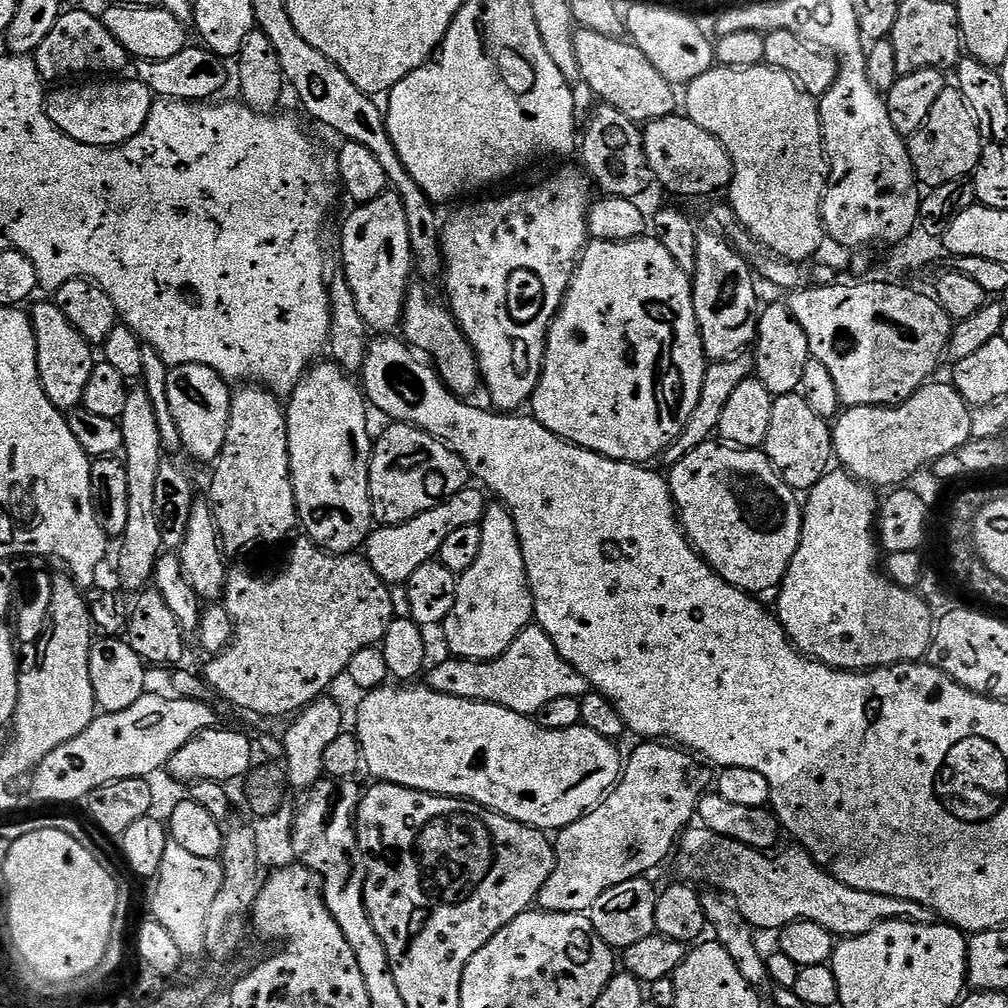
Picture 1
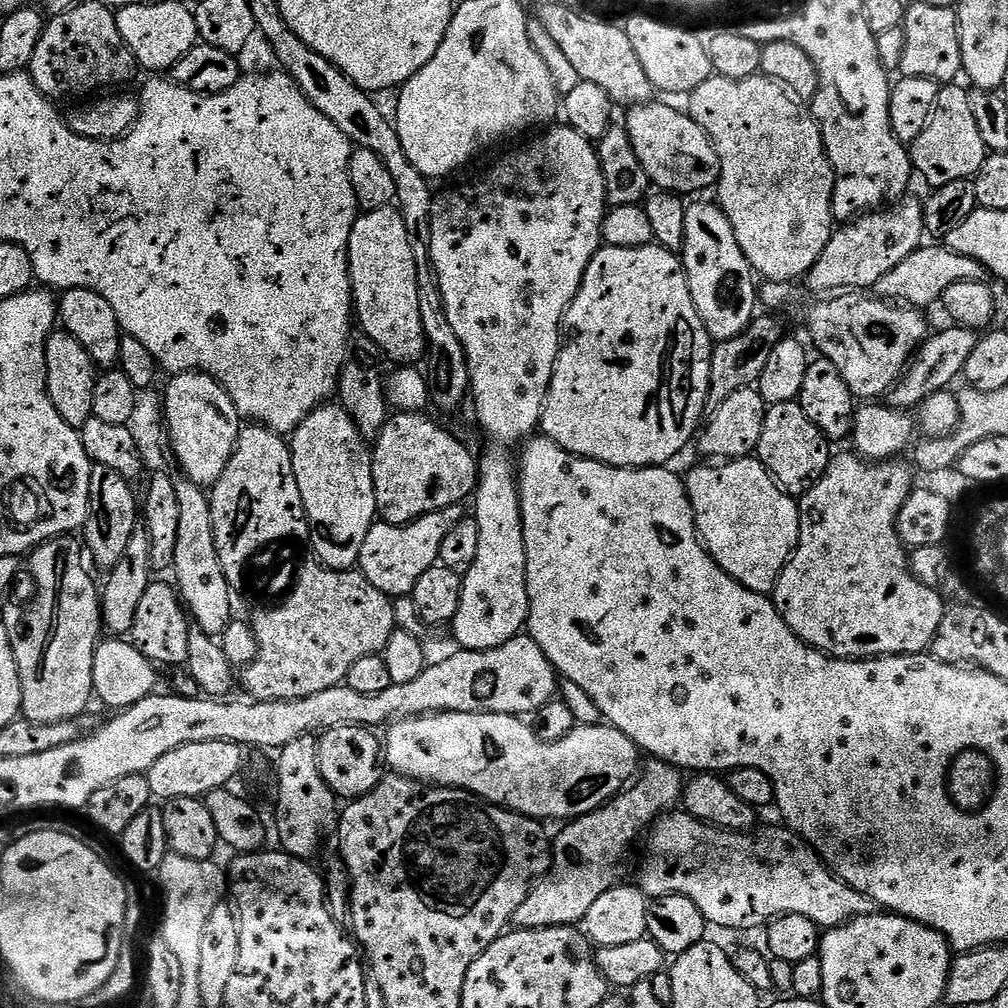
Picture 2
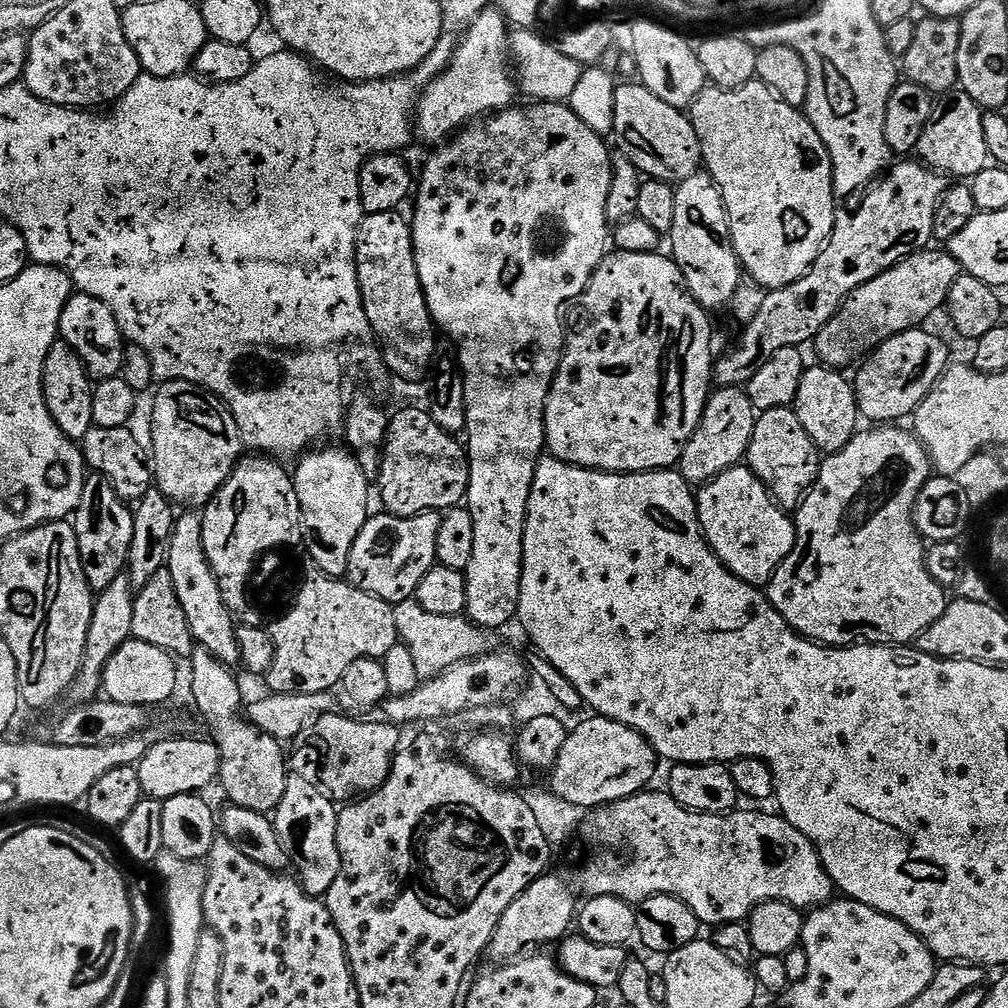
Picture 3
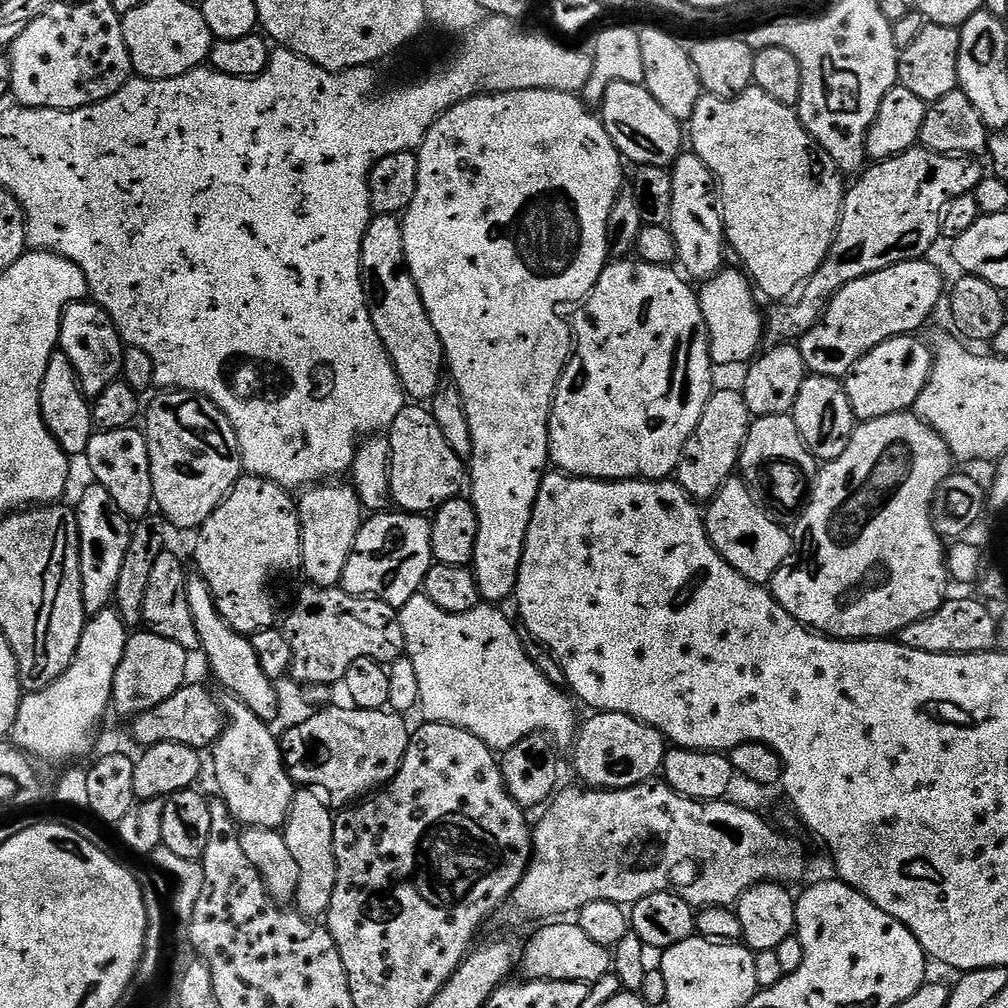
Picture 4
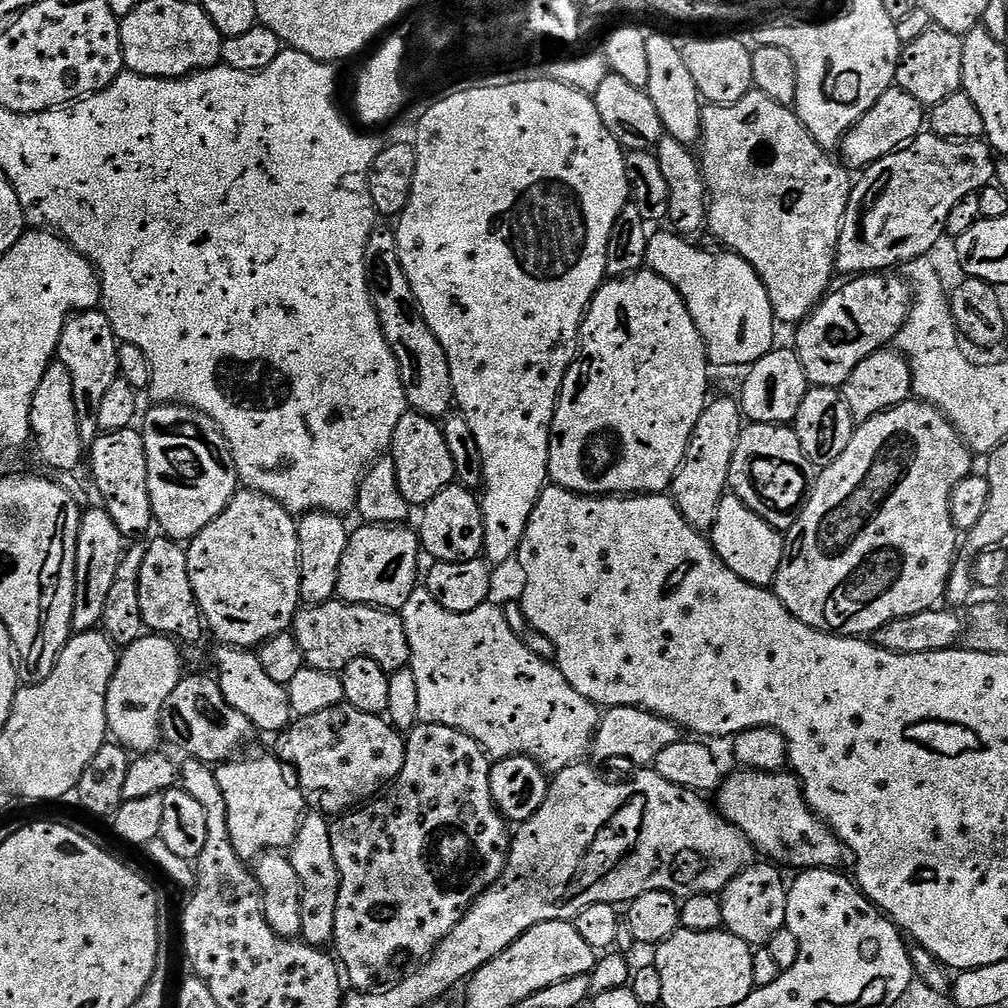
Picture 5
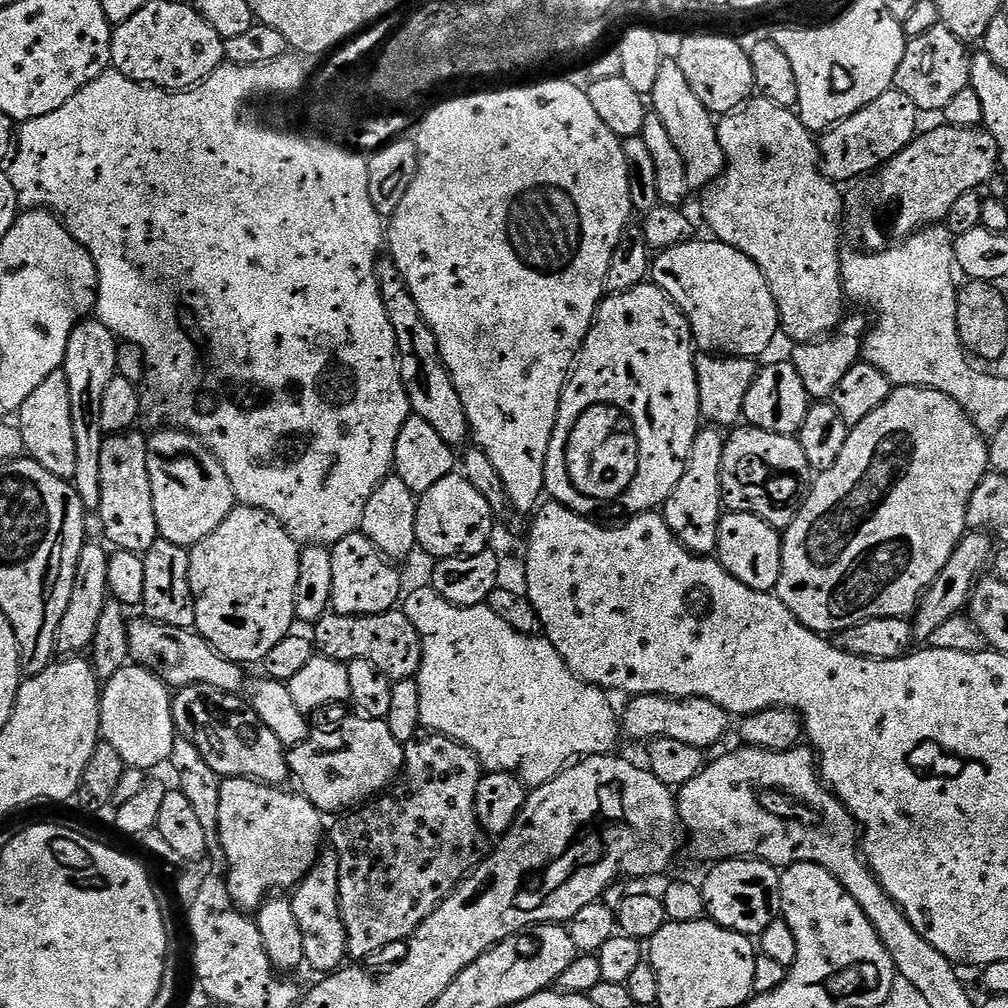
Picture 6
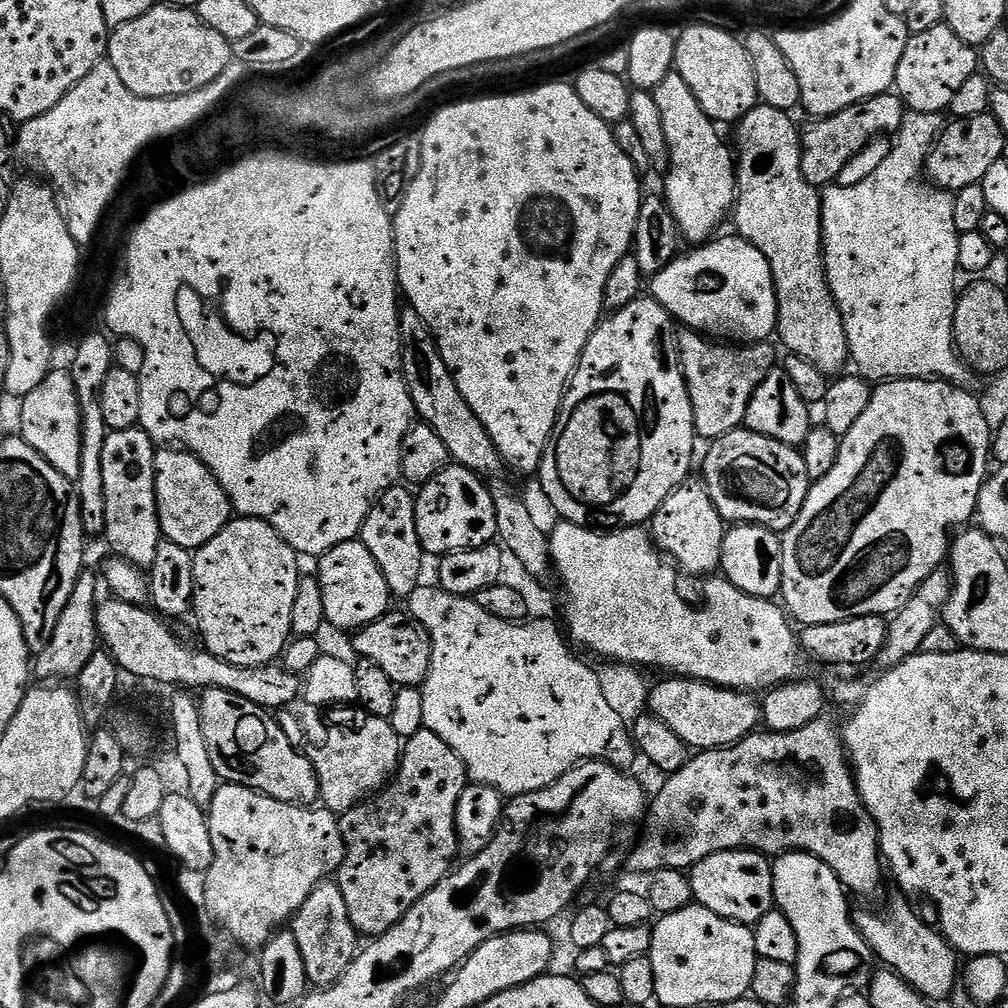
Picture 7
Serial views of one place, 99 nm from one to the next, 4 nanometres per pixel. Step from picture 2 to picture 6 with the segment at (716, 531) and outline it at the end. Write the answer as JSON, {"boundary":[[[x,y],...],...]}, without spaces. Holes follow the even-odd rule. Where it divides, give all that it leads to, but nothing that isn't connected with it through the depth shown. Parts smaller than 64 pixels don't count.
{"boundary":[[[725,511],[721,515],[718,559],[731,576],[750,590],[772,592],[775,589],[782,570],[781,547],[781,533],[762,518],[749,512]]]}

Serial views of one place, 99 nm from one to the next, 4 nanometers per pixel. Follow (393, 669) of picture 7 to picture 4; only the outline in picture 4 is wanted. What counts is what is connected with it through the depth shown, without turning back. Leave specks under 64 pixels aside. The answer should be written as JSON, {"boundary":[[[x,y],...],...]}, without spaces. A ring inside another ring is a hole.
{"boundary":[[[308,586],[288,621],[282,624],[282,631],[288,639],[290,676],[300,686],[339,685],[350,662],[358,662],[358,658],[370,658],[387,666],[405,655],[399,611],[375,598],[351,596],[340,586]]]}

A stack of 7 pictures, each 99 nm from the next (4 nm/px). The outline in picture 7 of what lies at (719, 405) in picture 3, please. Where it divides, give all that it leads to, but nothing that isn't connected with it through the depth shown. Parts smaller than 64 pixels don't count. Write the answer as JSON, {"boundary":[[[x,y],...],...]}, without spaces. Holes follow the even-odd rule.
{"boundary":[[[700,478],[682,481],[666,502],[658,506],[650,521],[650,535],[656,547],[688,574],[712,574],[719,569],[725,531],[726,522],[718,514]]]}

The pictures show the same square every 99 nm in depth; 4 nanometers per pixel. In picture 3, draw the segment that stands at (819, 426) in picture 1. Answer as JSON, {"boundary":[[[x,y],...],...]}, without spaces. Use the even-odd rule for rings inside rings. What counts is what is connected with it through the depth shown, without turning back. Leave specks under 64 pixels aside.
{"boundary":[[[791,407],[775,408],[759,413],[754,426],[754,438],[746,457],[747,467],[768,488],[772,499],[785,510],[800,507],[804,497],[814,486],[820,473],[822,453],[814,446],[810,434],[798,422],[798,414]]]}

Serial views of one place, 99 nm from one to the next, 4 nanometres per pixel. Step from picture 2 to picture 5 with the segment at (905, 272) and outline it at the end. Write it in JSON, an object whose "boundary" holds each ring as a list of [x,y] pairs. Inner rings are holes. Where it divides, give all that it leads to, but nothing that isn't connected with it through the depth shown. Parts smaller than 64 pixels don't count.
{"boundary":[[[860,274],[849,279],[852,281],[842,285],[837,292],[829,291],[812,311],[812,315],[798,325],[795,329],[794,351],[798,362],[802,362],[802,370],[806,370],[809,385],[817,388],[843,389],[850,374],[854,374],[854,366],[858,366],[858,362],[870,358],[870,354],[887,349],[895,341],[908,320],[914,297],[912,286],[907,279],[900,277],[899,280],[892,275],[896,274]]]}

